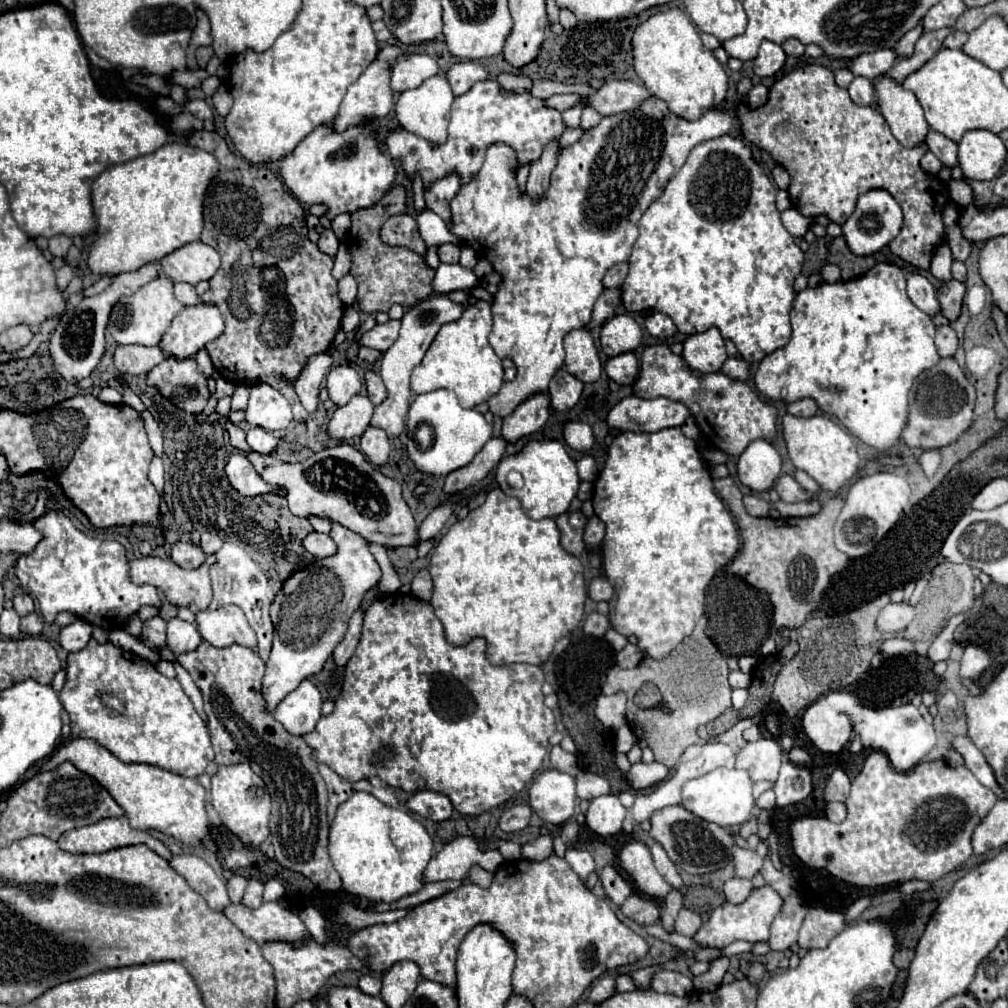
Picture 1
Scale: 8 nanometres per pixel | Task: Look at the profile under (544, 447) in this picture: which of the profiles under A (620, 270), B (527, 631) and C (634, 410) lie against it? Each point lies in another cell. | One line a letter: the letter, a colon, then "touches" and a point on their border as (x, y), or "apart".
A: apart
B: touches (521, 504)
C: apart

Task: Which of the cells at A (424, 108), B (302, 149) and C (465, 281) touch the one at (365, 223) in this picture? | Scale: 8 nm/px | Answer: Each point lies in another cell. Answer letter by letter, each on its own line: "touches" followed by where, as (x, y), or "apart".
A: apart
B: touches (374, 203)
C: touches (431, 283)

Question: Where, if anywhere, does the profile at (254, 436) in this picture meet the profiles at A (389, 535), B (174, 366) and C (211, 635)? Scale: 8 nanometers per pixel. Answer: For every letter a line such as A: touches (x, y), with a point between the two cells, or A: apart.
A: touches (250, 447)
B: apart
C: apart

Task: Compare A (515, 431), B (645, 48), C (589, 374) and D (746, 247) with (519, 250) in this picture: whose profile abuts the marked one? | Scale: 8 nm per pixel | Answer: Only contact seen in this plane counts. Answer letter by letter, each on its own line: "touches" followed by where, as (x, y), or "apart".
A: touches (524, 401)
B: touches (679, 115)
C: touches (563, 340)
D: touches (639, 220)

